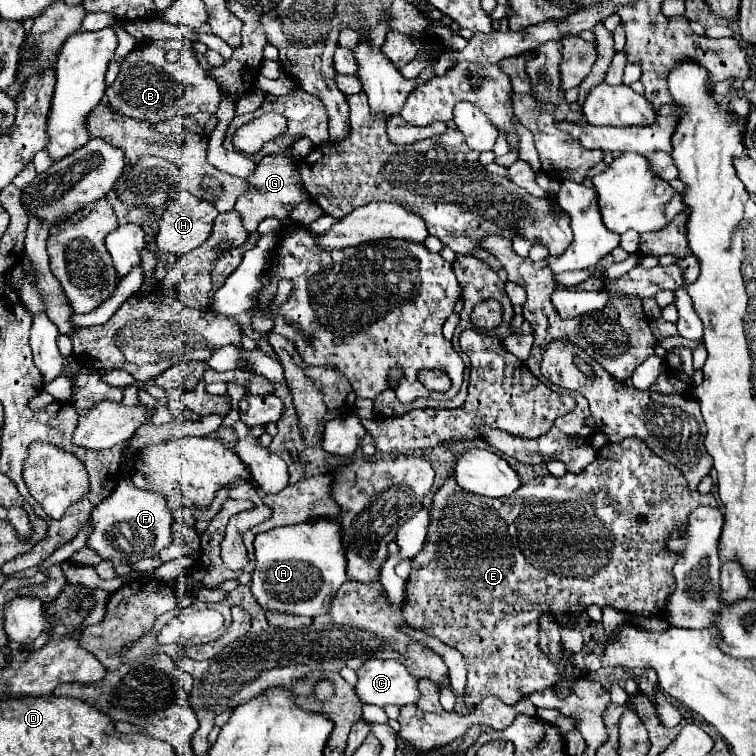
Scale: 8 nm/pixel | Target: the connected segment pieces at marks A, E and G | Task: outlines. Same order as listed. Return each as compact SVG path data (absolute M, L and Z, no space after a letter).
M328 518L272 528L258 534L254 538L254 556L256 566L250 588L264 612L310 618L326 614L338 588L348 580L340 526Z
M626 438L620 444L610 442L610 444L606 444L604 448L598 450L596 462L586 466L582 472L578 472L578 474L566 472L560 478L556 478L556 476L534 478L528 484L520 486L520 490L516 490L516 494L512 494L508 498L496 498L496 500L494 498L482 498L478 494L464 492L456 484L454 478L448 478L444 482L444 486L434 496L432 518L430 518L430 528L428 528L424 548L412 560L412 572L410 572L408 582L406 582L406 600L402 604L404 622L408 626L422 628L424 632L430 632L432 636L436 636L444 644L460 650L466 656L466 662L468 662L468 684L466 686L468 688L464 692L464 704L468 708L474 708L484 696L498 696L500 700L504 700L508 704L514 704L514 702L522 700L524 696L528 696L530 692L546 690L546 688L554 686L558 682L558 678L560 678L556 664L550 662L538 648L538 614L540 612L564 612L568 616L568 612L584 610L588 604L598 604L598 606L608 604L608 606L612 606L616 610L640 612L640 614L646 614L646 616L664 612L666 598L674 590L674 578L672 578L670 570L672 570L672 566L676 562L674 554L666 552L666 540L670 538L672 528L676 526L676 522L684 524L688 514L692 510L696 510L698 506L719 507L716 498L712 494L702 496L700 492L688 490L684 474L680 474L680 470L676 470L674 466L666 464L660 456L652 454L652 450L648 450L648 446L644 442L640 442L640 438Z
M264 156L256 170L246 178L248 182L248 194L242 194L238 200L238 212L242 214L242 222L248 232L254 232L258 224L274 216L278 220L284 220L290 214L290 208L302 200L308 200L308 192L300 186L300 174L296 170L296 160L288 156Z

